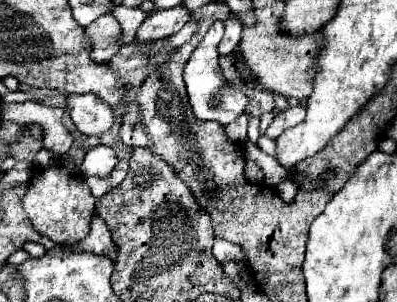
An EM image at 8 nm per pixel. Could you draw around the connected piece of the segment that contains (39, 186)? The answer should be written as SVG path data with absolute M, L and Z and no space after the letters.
M57 165L49 169L35 169L35 179L23 197L23 207L41 235L49 237L53 243L77 243L89 233L89 221L95 211L95 197L87 183L79 181L75 173Z

